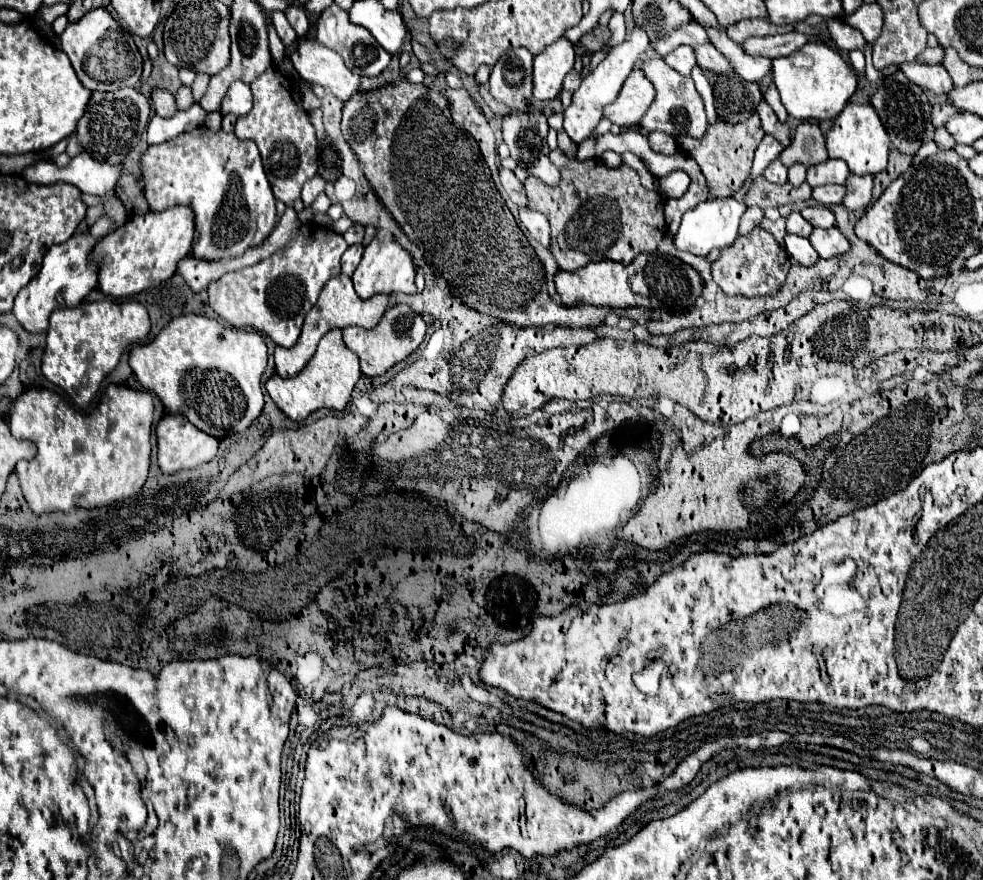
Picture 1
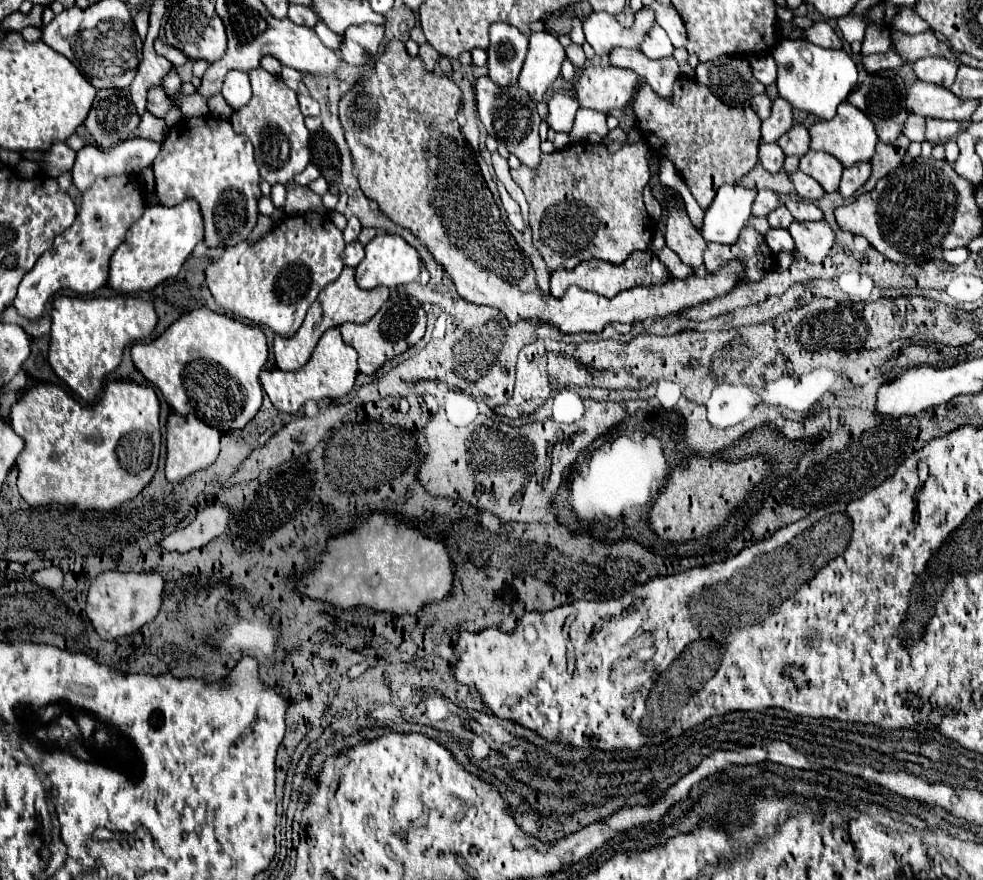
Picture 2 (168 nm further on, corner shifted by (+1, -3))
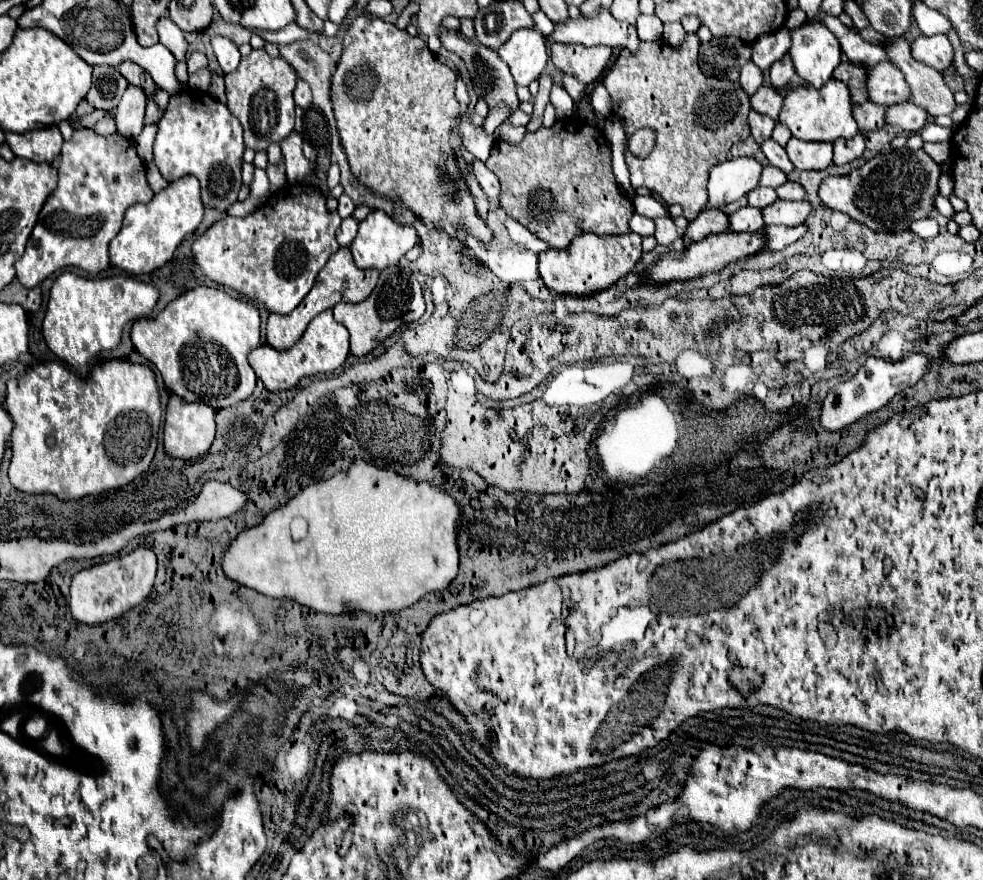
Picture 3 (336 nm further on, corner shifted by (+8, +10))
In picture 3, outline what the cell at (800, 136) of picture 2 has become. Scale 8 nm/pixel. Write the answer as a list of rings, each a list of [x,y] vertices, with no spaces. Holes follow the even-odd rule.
[[[763,86],[751,96],[751,108],[755,112],[759,112],[759,114],[765,114],[765,116],[773,118],[777,122],[779,120],[779,112],[783,108],[783,94],[777,92],[771,86]]]

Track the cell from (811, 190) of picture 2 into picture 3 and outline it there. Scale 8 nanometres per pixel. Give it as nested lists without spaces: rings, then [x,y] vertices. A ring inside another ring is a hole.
[[[767,140],[767,142],[763,142],[761,150],[763,150],[763,154],[767,156],[767,160],[769,160],[773,166],[777,166],[779,170],[783,170],[785,174],[791,174],[791,172],[795,170],[795,166],[791,164],[791,160],[789,160],[789,156],[787,156],[785,148],[783,148],[783,146],[779,146],[777,142]]]

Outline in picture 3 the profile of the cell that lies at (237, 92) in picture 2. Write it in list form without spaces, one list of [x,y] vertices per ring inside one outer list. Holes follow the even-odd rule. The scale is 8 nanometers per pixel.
[[[213,36],[211,44],[213,44],[213,50],[217,54],[217,60],[219,60],[219,66],[221,66],[223,74],[235,72],[235,68],[239,66],[239,60],[241,60],[239,48],[225,36]]]

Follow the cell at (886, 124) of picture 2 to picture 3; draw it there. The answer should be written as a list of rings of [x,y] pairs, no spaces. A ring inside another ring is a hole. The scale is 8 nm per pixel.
[[[841,62],[835,72],[835,80],[845,82],[851,88],[851,98],[855,104],[865,104],[867,100],[867,72],[865,66],[861,64],[851,64],[851,62]]]

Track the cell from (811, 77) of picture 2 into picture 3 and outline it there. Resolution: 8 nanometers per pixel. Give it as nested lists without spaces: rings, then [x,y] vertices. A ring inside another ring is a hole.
[[[805,24],[791,32],[789,56],[797,76],[813,88],[823,88],[841,64],[841,46],[823,24]]]

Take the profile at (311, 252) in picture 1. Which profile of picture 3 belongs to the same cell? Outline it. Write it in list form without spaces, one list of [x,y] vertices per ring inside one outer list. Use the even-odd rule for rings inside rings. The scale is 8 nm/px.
[[[287,184],[247,218],[223,216],[193,242],[193,256],[215,284],[261,302],[269,312],[289,314],[307,296],[329,256],[339,250],[335,242],[339,224],[339,214],[325,208],[319,188]]]

